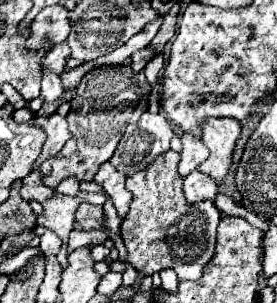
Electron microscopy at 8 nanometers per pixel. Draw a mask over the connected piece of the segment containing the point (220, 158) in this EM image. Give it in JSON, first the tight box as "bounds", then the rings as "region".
{"bounds":[197,117,241,183],"region":[[[211,117],[203,121],[201,139],[209,147],[211,155],[197,169],[211,175],[215,183],[221,183],[229,171],[233,145],[239,139],[239,133],[241,125],[231,117]]]}

